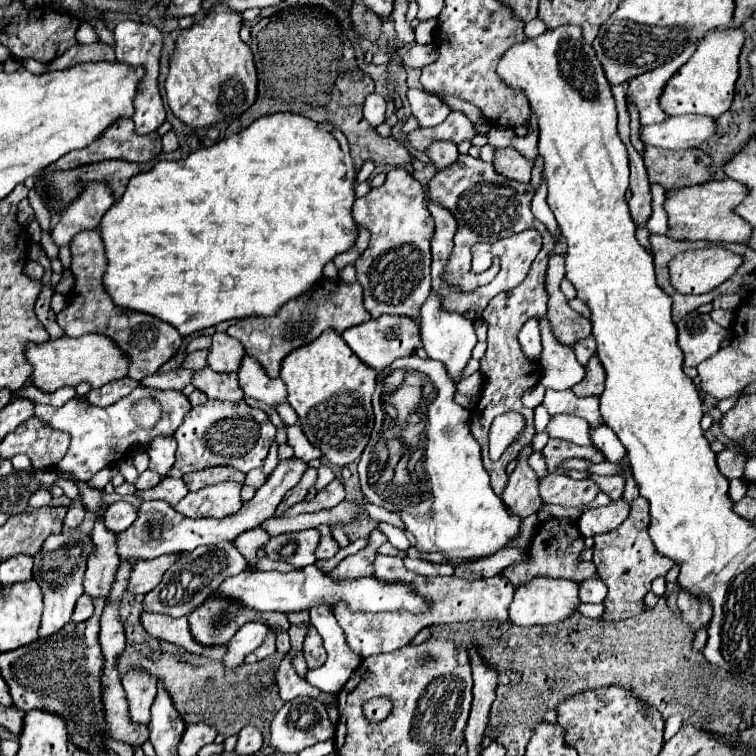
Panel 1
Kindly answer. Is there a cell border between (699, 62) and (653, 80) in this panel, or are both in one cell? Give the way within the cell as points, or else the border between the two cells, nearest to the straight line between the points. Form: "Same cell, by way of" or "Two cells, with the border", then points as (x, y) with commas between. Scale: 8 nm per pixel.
Two cells, with the border (669, 116), (661, 108), (662, 93), (665, 91), (666, 85), (671, 81), (671, 78), (680, 70), (680, 67), (683, 67), (690, 60), (697, 46)

